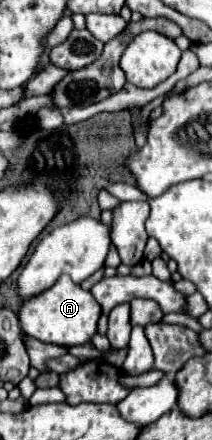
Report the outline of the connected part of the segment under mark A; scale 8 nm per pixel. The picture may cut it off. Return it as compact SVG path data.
M60 276L52 288L44 290L34 298L24 300L18 312L18 318L28 336L34 336L42 342L50 342L58 346L82 346L82 344L88 344L92 336L98 332L100 314L102 314L102 308L88 290L72 282L68 276Z

